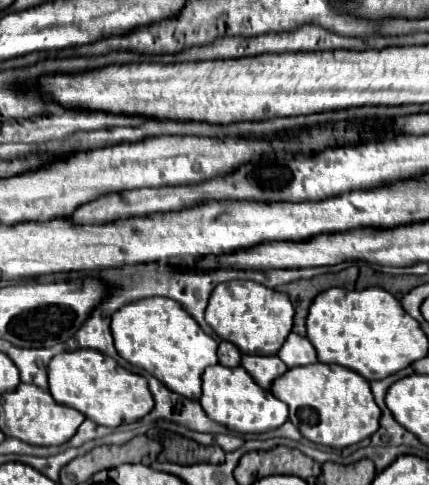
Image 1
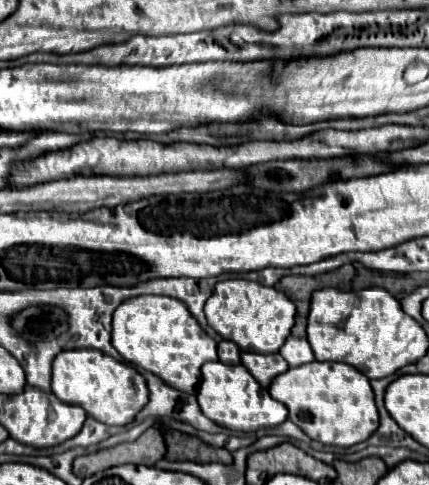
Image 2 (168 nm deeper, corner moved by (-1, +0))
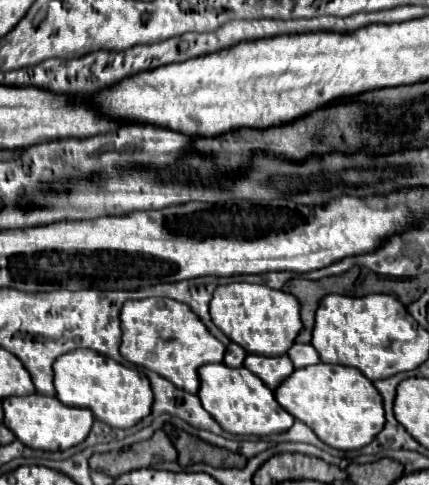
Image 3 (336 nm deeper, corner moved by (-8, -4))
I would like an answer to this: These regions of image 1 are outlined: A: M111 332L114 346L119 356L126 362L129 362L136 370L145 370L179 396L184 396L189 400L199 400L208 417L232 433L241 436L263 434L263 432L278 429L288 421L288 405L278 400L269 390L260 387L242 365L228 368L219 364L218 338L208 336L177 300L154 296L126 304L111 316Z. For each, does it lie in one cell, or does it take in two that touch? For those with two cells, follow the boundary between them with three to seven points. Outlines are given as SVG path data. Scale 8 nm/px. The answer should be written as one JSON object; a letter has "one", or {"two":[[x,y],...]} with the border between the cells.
{"A":{"two":[[218,363],[209,365],[201,373],[201,395],[199,399]]}}

